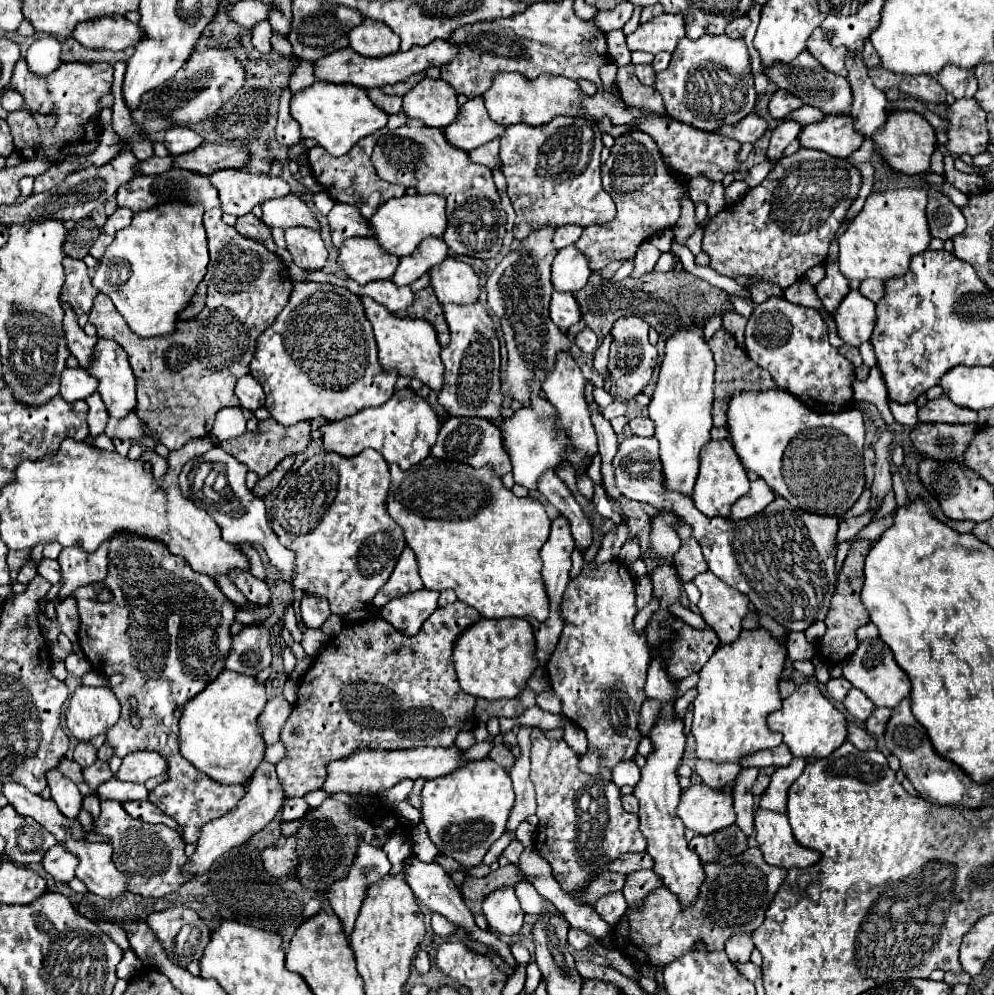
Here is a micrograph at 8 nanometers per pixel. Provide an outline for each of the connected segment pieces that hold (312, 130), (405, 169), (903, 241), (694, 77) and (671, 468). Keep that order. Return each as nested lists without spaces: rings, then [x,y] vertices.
[[[313,82],[309,88],[295,92],[291,96],[291,118],[299,122],[301,126],[301,142],[307,138],[317,140],[319,146],[323,146],[331,156],[343,156],[347,154],[361,138],[367,134],[377,132],[387,124],[387,114],[379,110],[367,96],[365,90],[359,90],[357,86],[331,86],[327,82]]]
[[[407,118],[401,128],[391,130],[377,140],[371,162],[377,176],[385,182],[415,186],[419,194],[443,194],[447,198],[449,226],[443,240],[453,254],[481,260],[495,258],[499,254],[507,216],[499,206],[499,194],[491,170],[483,164],[473,164],[467,152],[447,146],[447,140],[439,128],[425,126],[415,118]]]
[[[903,188],[873,192],[863,210],[849,224],[847,232],[839,238],[839,268],[849,280],[893,280],[909,272],[911,258],[925,252],[931,242],[927,226],[927,192],[923,188]]]
[[[703,34],[697,40],[689,40],[689,38],[681,38],[681,42],[677,44],[671,64],[667,70],[657,72],[655,76],[655,84],[653,88],[661,94],[663,102],[665,102],[665,112],[671,118],[679,118],[699,130],[709,130],[715,132],[725,124],[735,124],[739,120],[743,120],[755,106],[755,88],[753,88],[753,74],[751,74],[751,58],[745,46],[743,38],[729,38],[725,34]]]
[[[697,322],[677,330],[665,344],[665,356],[649,404],[649,418],[655,422],[655,438],[661,444],[661,462],[667,486],[689,496],[693,494],[695,478],[699,474],[699,450],[711,440],[713,380],[715,360],[703,338],[703,324]]]

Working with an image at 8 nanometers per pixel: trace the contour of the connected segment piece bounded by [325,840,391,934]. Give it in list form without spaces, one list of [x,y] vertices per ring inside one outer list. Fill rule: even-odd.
[[[359,840],[359,846],[357,846],[357,854],[355,854],[355,860],[347,872],[347,876],[343,876],[339,882],[335,882],[331,886],[331,890],[327,892],[327,902],[331,906],[331,910],[341,918],[343,922],[343,928],[347,934],[351,934],[351,924],[355,924],[357,916],[359,916],[359,908],[363,904],[363,898],[367,896],[367,888],[373,884],[373,882],[379,882],[379,878],[383,878],[387,872],[391,870],[391,862],[387,858],[387,854],[377,848],[377,846],[371,846],[363,840]]]

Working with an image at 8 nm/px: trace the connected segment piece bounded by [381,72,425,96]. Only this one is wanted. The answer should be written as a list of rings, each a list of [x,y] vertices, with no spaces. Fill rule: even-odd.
[[[417,72],[417,74],[413,74],[413,76],[409,76],[407,80],[403,80],[403,82],[397,82],[397,84],[393,84],[393,86],[383,86],[381,90],[385,92],[385,94],[395,94],[395,96],[403,96],[403,94],[407,94],[419,80],[423,80],[425,78],[425,72]]]

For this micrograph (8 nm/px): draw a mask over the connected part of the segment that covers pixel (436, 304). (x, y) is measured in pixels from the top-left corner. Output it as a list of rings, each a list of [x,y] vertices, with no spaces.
[[[431,286],[423,288],[421,292],[415,294],[415,300],[409,308],[405,308],[403,312],[397,312],[397,316],[407,316],[407,318],[423,318],[427,322],[433,324],[433,328],[437,330],[439,336],[439,344],[447,346],[449,342],[449,330],[447,330],[447,322],[443,318],[441,312],[441,302],[435,298],[435,292],[431,290]]]

